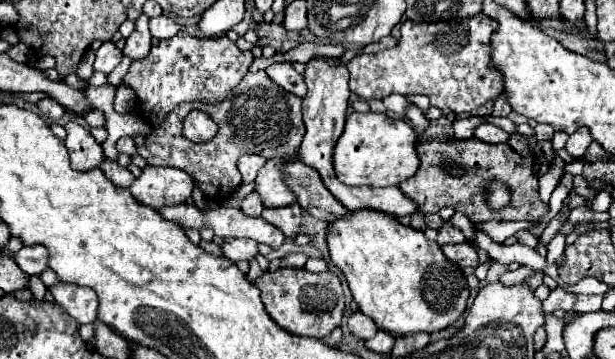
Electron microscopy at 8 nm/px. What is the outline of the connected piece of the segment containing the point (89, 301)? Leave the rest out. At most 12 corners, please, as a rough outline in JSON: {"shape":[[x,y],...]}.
{"shape":[[59,281],[49,291],[77,323],[97,319],[93,289]]}

